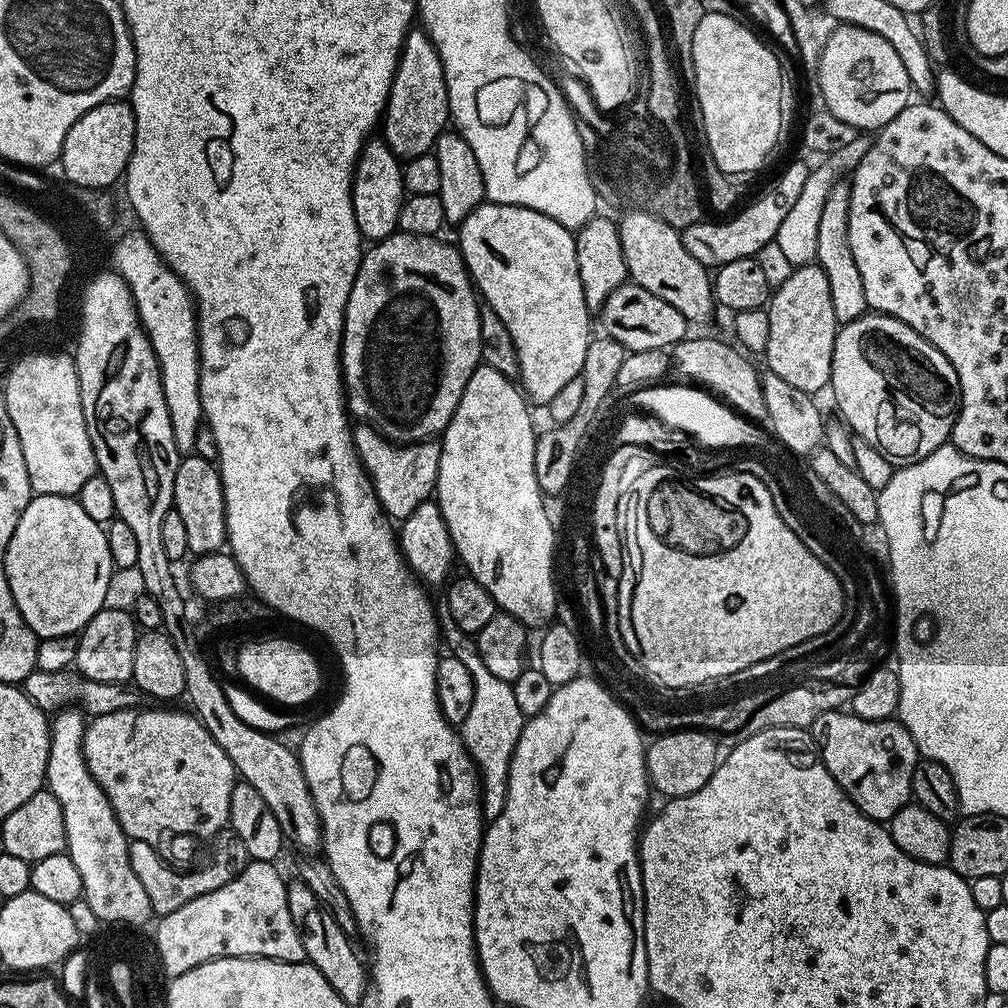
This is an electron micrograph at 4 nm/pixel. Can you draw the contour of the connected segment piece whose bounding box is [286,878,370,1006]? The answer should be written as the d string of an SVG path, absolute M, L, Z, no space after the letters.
M303 879L291 881L286 890L286 906L290 906L290 918L294 918L296 927L300 930L302 946L307 963L320 971L322 978L330 984L334 994L338 994L349 1006L359 1005L364 999L366 989L370 984L370 976L366 971L366 964L360 961L358 953L352 949L349 935L345 933L332 913L320 903L320 899L310 890L310 886Z

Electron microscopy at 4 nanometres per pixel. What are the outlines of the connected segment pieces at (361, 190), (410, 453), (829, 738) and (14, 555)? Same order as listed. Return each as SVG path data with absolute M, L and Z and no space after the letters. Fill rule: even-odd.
M372 138L365 144L356 163L356 172L352 175L352 205L354 218L358 222L358 230L365 241L375 242L385 240L398 229L398 214L402 210L406 199L404 190L404 169L399 156L390 150L390 146L383 139Z
M360 422L352 433L352 444L360 466L372 481L376 501L384 515L396 522L403 522L418 506L429 503L436 491L440 445L435 439L420 444L393 444L380 435L371 424ZM396 519L396 520L395 520Z
M837 710L822 714L812 723L810 735L816 741L818 749L818 759L834 774L834 782L842 786L842 790L866 814L871 820L881 822L891 821L898 810L902 810L912 800L912 779L918 753L916 743L911 734L906 730L906 726L900 723L899 719L891 720L867 720L858 718L850 710Z
M37 496L22 510L18 526L8 543L2 566L10 586L10 594L28 623L28 629L41 641L53 640L59 636L75 637L109 603L108 587L112 584L114 565L108 533L86 510L82 510L76 496Z

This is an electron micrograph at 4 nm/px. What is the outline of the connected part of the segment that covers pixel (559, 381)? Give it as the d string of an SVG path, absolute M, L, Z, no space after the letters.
M481 202L467 218L458 225L458 247L464 258L464 267L472 277L483 303L502 318L510 332L517 350L519 368L518 384L525 397L533 405L547 406L566 386L566 382L580 375L586 362L588 316L586 298L582 290L582 278L578 274L578 254L573 229L554 222L538 210L523 208L517 204L494 204Z

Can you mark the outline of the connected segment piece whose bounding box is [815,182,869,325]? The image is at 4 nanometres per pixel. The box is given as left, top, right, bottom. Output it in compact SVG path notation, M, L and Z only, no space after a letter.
M837 182L830 194L826 194L826 203L822 206L822 219L818 222L818 250L815 263L830 278L830 302L834 306L834 318L837 325L854 322L869 311L866 302L866 289L862 286L862 274L858 274L858 265L854 263L854 253L850 250L850 192L851 183Z

